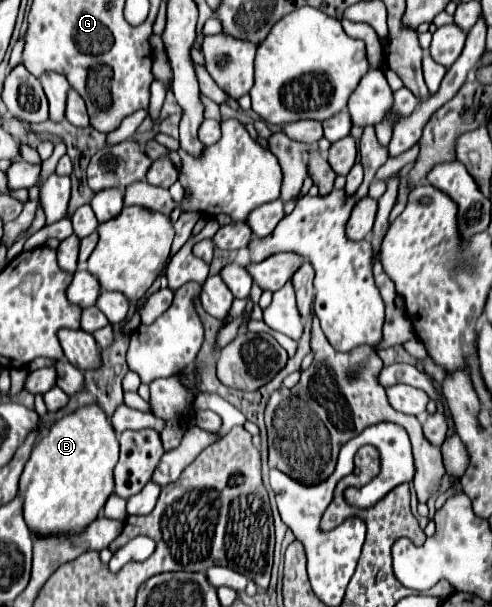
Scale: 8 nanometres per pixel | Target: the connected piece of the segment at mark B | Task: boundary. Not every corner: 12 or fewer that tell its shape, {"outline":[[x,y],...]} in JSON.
{"outline":[[100,406],[56,420],[20,478],[32,534],[76,534],[114,492]]}

